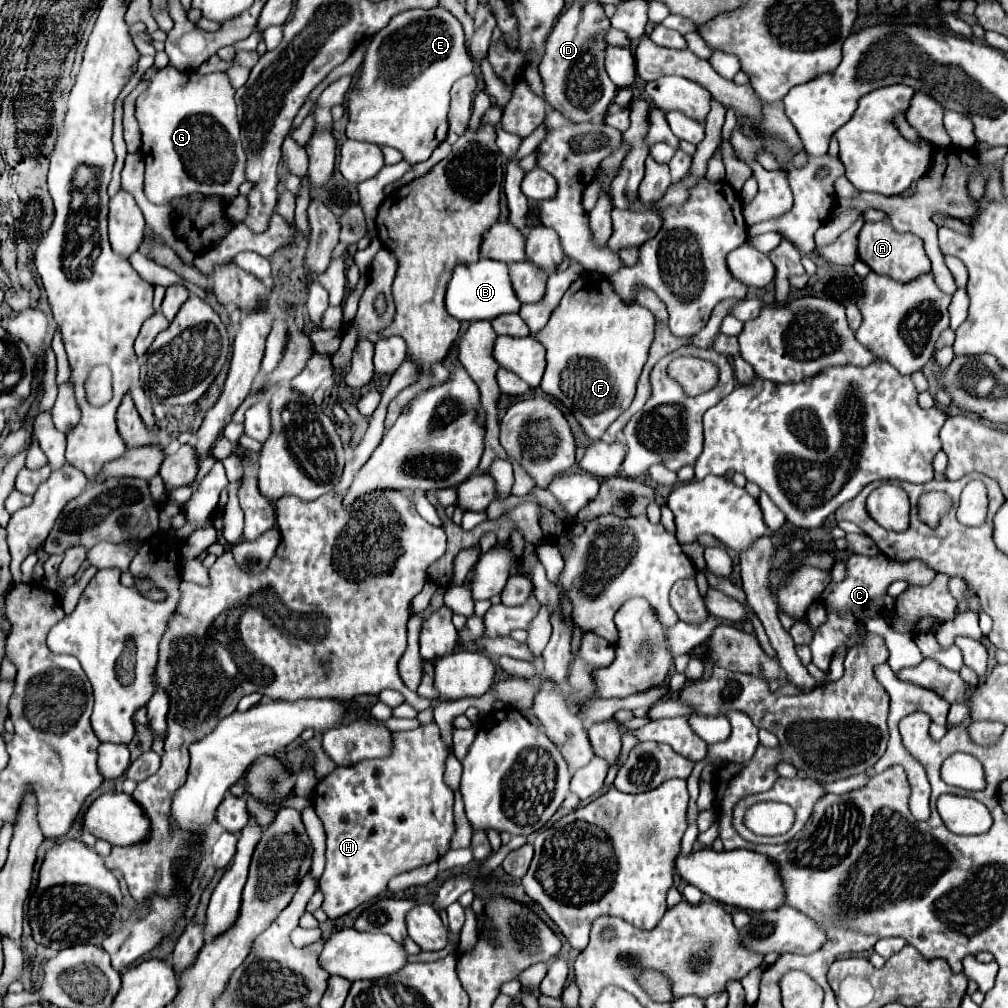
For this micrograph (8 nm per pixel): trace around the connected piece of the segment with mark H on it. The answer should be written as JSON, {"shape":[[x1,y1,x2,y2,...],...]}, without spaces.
{"shape":[[434,722,410,732,394,732,394,752,382,760,364,760,354,766,336,768,316,786,314,808,326,828,326,868,320,878,320,890,324,892,322,910,328,918,340,918,386,890,386,884,416,866,436,862,450,850,450,838,454,834,452,804,454,794,444,784,444,762,448,748,442,742,440,730]]}

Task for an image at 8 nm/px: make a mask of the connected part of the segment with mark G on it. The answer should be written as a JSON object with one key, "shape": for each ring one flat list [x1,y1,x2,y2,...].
{"shape":[[150,66,142,80,148,82,148,88,136,100,136,120,140,120,142,132,142,158,146,162,146,182,144,192,150,202,164,204,176,196,184,194,216,194,222,198,238,196,240,184,244,178,244,150,240,146,240,124,236,118,236,102,234,88,224,72,214,74,198,74,196,70,180,72,174,66,156,68]]}

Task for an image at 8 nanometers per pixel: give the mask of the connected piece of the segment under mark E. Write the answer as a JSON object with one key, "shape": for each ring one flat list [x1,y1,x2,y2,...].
{"shape":[[436,6,430,10,408,10,396,14,386,28,382,28,362,62,360,78,354,82,348,94,348,126,346,136,358,142,374,142,380,146,392,146,404,154,404,160,418,164,430,158,436,146,446,140,448,132,448,106,452,84,470,74,474,60,464,42,464,30,460,20,446,8]]}

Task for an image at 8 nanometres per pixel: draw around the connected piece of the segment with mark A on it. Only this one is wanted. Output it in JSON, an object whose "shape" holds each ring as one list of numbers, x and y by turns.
{"shape":[[866,222,858,234,858,256,876,274,890,276,896,282,912,282,930,272,930,258,924,252,924,244,914,234,896,232,890,222]]}

